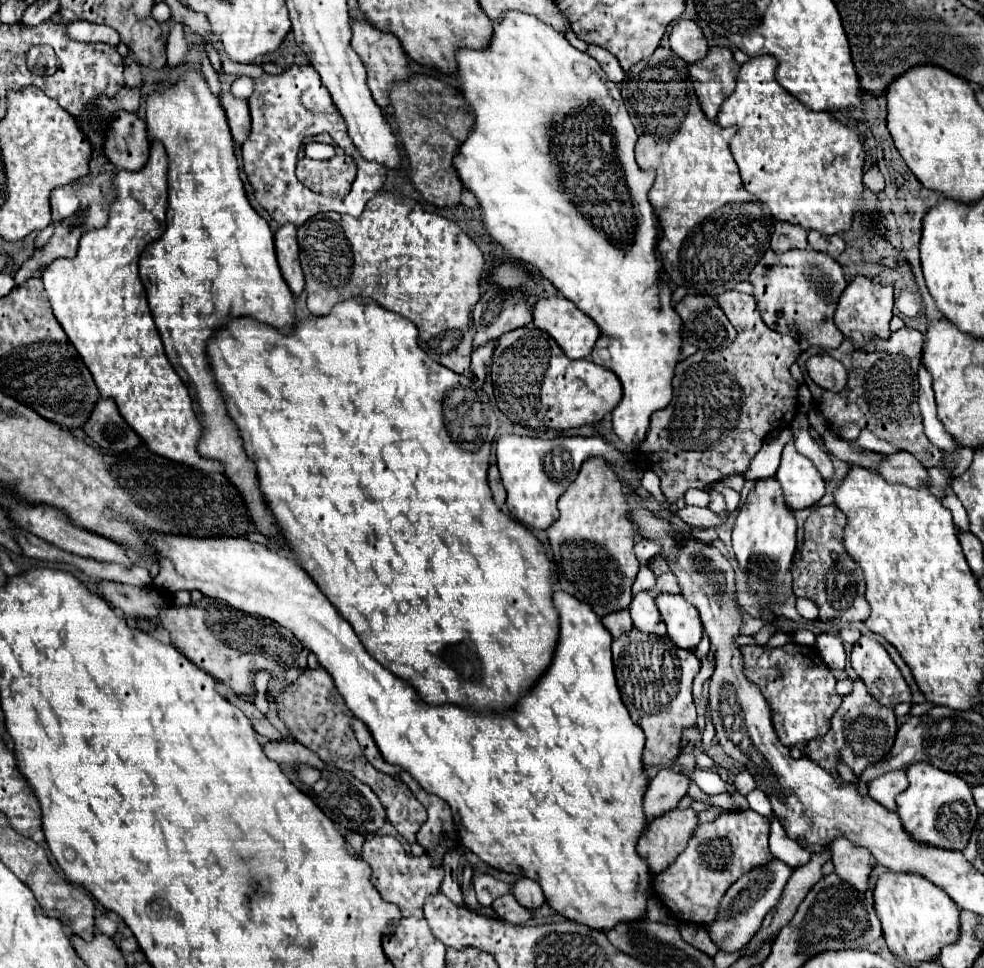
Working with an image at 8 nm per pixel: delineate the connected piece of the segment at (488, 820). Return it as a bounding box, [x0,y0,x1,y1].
[149,535,651,931]

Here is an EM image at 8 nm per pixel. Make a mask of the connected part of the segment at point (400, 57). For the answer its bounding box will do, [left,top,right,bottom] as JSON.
[351,21,409,109]

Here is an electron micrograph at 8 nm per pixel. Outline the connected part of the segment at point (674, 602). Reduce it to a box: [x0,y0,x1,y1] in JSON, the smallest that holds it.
[657,593,703,649]

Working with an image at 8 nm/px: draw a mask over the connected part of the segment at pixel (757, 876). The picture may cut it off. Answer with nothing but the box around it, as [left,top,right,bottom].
[707,859,791,951]

